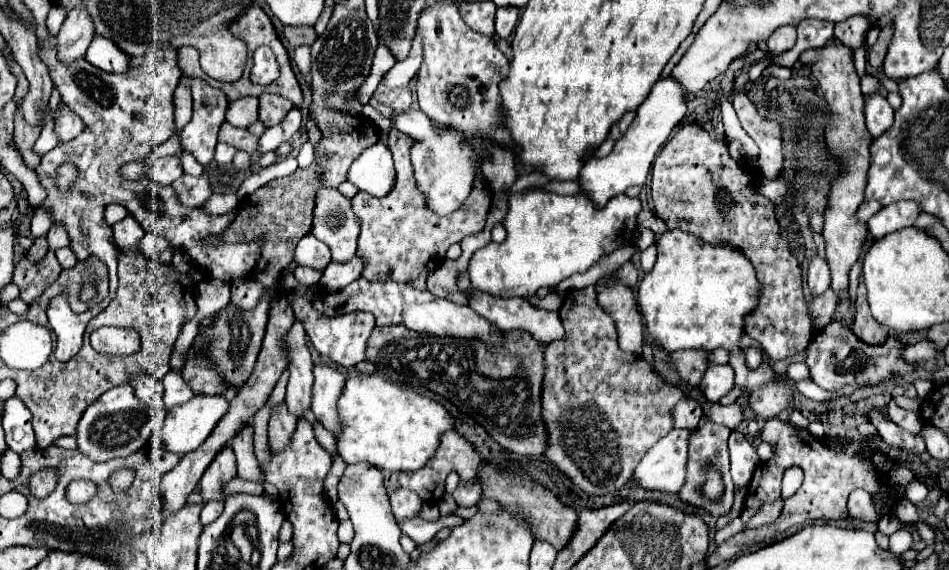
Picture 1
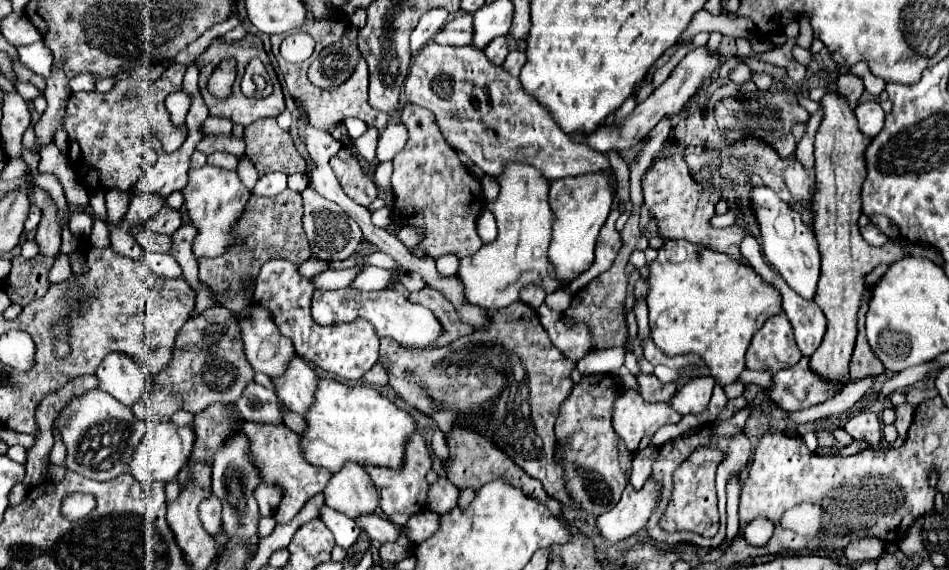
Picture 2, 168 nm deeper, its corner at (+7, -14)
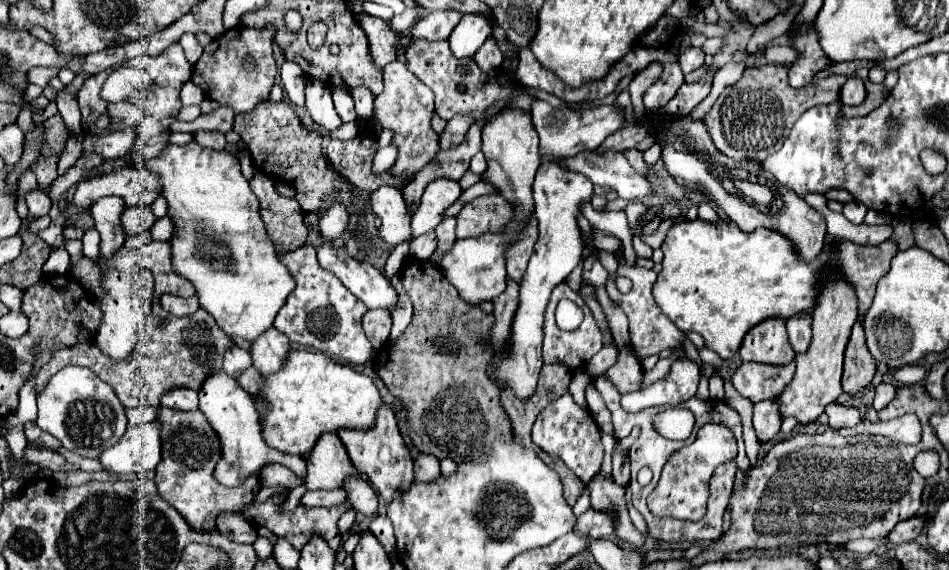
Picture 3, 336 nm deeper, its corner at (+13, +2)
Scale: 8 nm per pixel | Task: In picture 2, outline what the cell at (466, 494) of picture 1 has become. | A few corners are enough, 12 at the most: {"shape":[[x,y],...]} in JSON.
{"shape":[[441,476],[431,484],[429,510],[451,512],[459,502],[459,490]]}

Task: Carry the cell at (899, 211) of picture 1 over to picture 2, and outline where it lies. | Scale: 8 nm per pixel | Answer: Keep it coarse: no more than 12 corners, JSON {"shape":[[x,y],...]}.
{"shape":[[875,224],[861,228],[861,236],[871,246],[889,240]]}

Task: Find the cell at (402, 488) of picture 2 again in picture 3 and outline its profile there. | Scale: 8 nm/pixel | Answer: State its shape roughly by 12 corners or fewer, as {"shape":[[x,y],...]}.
{"shape":[[391,406],[371,428],[337,432],[355,470],[387,502],[407,492],[413,460]]}

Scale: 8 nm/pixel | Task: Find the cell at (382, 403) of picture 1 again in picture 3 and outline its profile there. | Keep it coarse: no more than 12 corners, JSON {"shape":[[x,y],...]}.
{"shape":[[297,348],[263,376],[267,446],[307,458],[323,432],[369,428],[371,378]]}

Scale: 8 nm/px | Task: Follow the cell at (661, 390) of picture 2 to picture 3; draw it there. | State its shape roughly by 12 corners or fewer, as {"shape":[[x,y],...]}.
{"shape":[[619,352],[603,376],[621,394],[639,388],[643,380],[637,356]]}

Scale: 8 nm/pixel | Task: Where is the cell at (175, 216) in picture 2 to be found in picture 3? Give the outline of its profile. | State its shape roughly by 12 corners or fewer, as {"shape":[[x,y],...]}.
{"shape":[[151,206],[127,208],[121,218],[125,236],[151,228]]}

